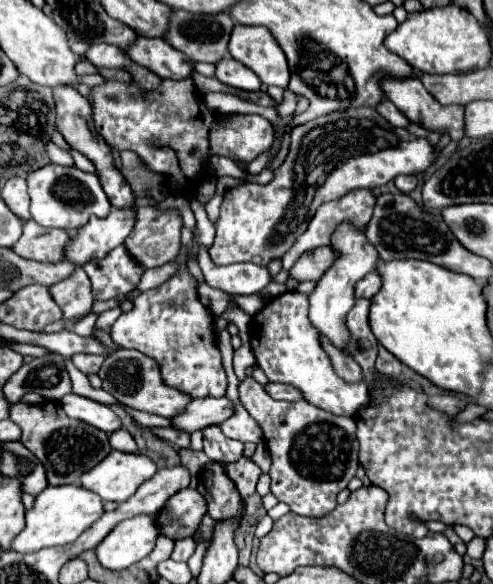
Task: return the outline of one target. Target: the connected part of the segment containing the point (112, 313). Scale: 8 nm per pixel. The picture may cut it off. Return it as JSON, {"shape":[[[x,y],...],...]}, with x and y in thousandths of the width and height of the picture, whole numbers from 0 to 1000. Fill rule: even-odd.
{"shape":[[[225,527],[225,531],[213,531],[209,538],[201,538],[193,562],[205,562],[205,565],[221,568],[221,565],[225,565],[225,558],[229,558],[229,551],[241,545],[241,538],[245,538],[245,531],[241,531],[241,527]]]}

